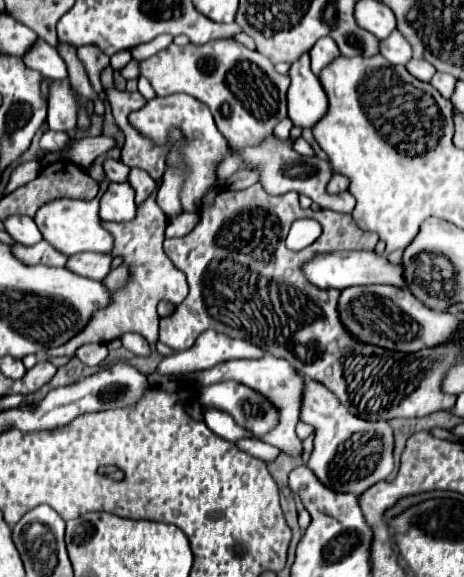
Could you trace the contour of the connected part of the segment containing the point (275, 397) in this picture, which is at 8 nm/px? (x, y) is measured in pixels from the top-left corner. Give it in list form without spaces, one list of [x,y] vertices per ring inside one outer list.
[[[263,356],[259,360],[233,360],[233,362],[223,362],[221,366],[215,366],[213,370],[203,370],[203,374],[193,374],[191,376],[197,386],[211,386],[211,384],[219,384],[219,382],[227,382],[227,380],[235,380],[239,384],[245,384],[247,388],[255,390],[257,394],[261,394],[265,400],[271,402],[271,406],[275,410],[279,410],[279,422],[277,426],[257,438],[261,442],[267,442],[271,446],[277,446],[279,450],[283,450],[287,456],[291,458],[299,458],[303,452],[302,441],[295,436],[295,426],[299,422],[299,414],[301,414],[301,404],[303,404],[303,390],[305,390],[305,380],[301,374],[295,372],[295,368],[283,368],[283,360],[281,358],[273,358],[273,356]]]

